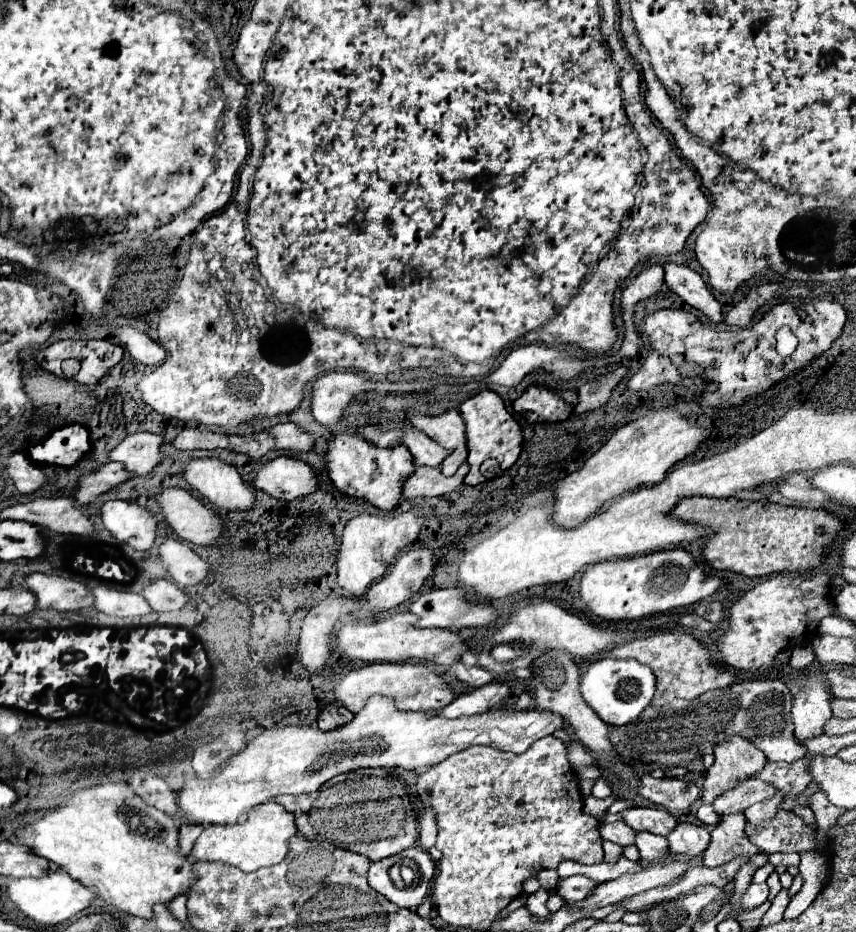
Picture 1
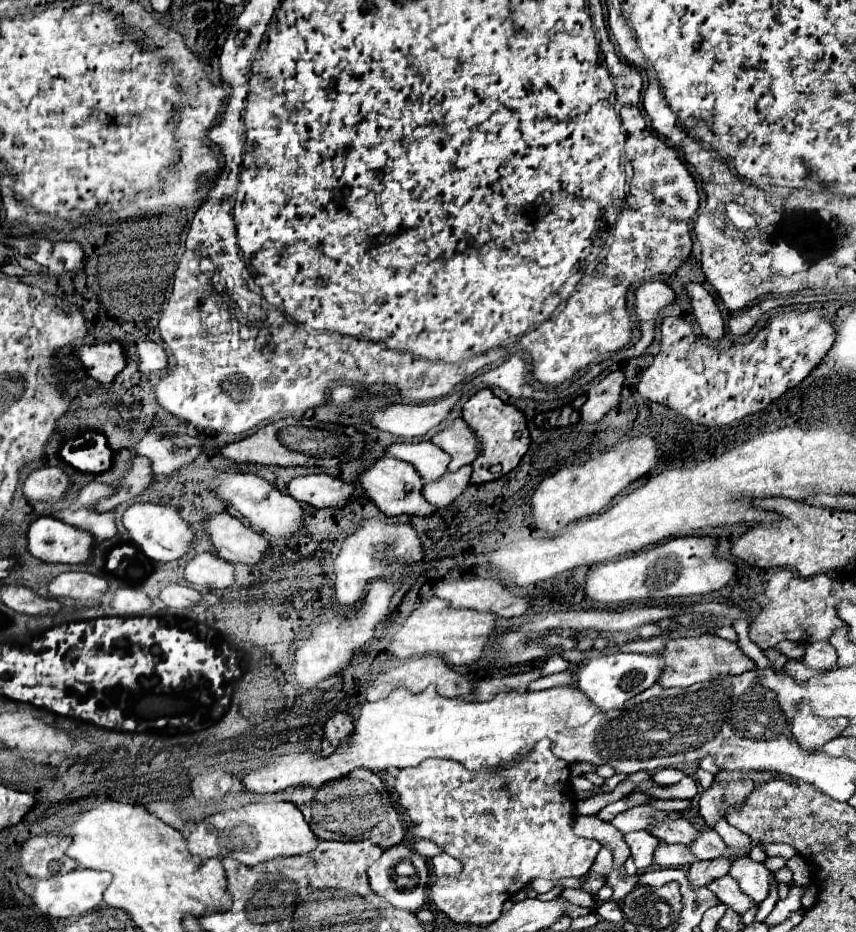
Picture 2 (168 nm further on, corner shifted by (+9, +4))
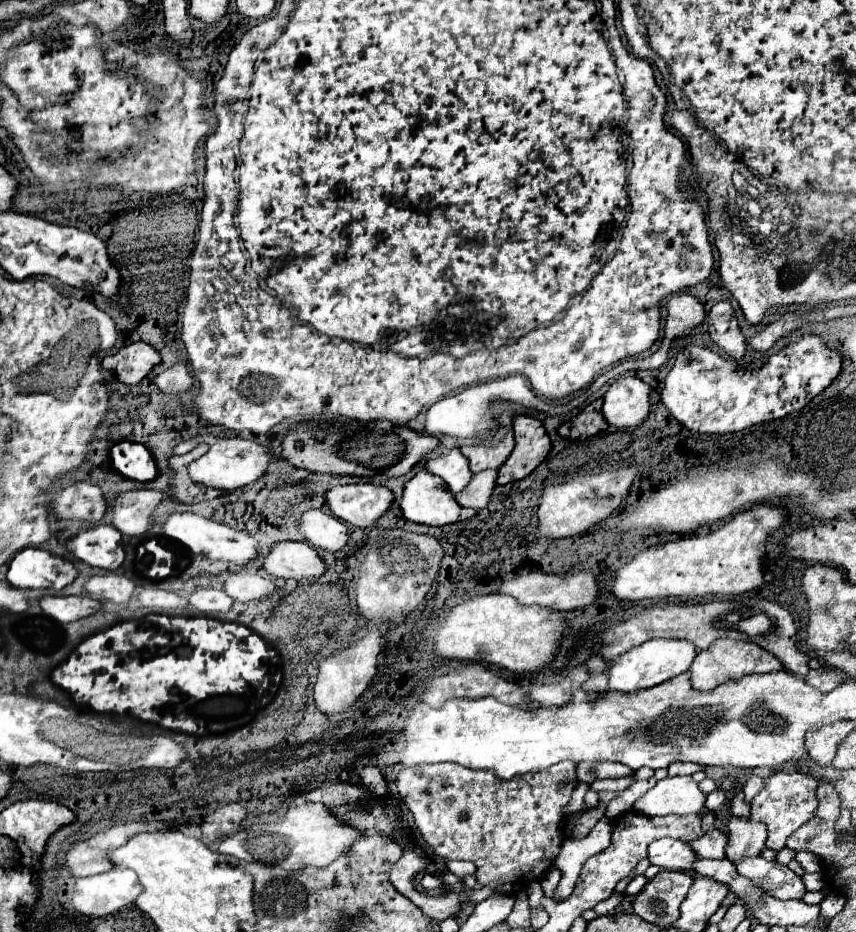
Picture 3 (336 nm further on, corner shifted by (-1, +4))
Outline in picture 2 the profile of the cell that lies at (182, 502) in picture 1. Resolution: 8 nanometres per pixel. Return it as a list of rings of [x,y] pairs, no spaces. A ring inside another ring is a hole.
[[[227,513],[211,515],[205,521],[205,529],[217,547],[217,555],[231,563],[245,563],[255,567],[265,559],[271,547],[261,533],[249,529]]]

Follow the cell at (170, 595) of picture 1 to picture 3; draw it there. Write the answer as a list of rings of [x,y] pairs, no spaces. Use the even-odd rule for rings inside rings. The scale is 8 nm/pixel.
[[[197,589],[191,593],[189,605],[203,615],[215,615],[215,613],[229,611],[233,599],[229,599],[229,595],[225,595],[225,591],[221,589]]]

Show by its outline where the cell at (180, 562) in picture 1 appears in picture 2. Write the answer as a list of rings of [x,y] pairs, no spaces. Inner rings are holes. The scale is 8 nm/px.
[[[199,553],[187,563],[185,581],[193,587],[205,585],[207,589],[229,589],[235,583],[233,565],[211,553]]]

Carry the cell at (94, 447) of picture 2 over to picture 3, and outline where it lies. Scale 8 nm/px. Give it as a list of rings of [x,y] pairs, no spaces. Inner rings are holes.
[[[119,441],[109,447],[109,465],[123,477],[135,481],[151,481],[157,477],[153,455],[139,443]]]

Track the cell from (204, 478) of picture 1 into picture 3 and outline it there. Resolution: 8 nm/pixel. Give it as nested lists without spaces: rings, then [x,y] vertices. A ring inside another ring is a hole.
[[[307,509],[299,515],[297,529],[305,535],[311,547],[339,551],[349,541],[349,529],[337,517],[319,509]]]

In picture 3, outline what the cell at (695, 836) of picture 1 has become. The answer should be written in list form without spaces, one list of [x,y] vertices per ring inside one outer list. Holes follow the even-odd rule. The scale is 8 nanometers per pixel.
[[[761,855],[741,857],[735,863],[735,869],[739,875],[755,881],[757,887],[777,899],[801,899],[801,895],[805,893],[801,877],[797,877],[787,865],[767,861]]]

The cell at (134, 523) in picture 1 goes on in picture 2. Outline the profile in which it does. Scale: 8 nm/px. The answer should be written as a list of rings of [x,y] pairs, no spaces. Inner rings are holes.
[[[135,503],[125,511],[123,525],[131,533],[131,539],[139,547],[139,551],[153,561],[159,561],[159,563],[175,561],[191,553],[191,543],[195,539],[195,533],[191,525],[185,519],[181,519],[175,507],[155,505],[155,503]]]

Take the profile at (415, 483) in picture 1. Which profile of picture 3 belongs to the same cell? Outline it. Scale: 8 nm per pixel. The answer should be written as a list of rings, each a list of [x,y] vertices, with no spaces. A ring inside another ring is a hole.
[[[485,469],[481,473],[475,473],[467,487],[455,495],[455,501],[461,503],[461,507],[471,507],[471,509],[483,509],[487,507],[493,487],[495,487],[495,469]]]

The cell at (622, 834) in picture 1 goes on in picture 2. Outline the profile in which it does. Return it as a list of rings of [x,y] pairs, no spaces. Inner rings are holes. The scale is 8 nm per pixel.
[[[633,831],[633,833],[625,833],[625,841],[631,849],[631,855],[633,855],[633,861],[637,865],[639,871],[645,871],[649,869],[653,863],[653,853],[655,853],[655,847],[659,847],[659,839],[655,839],[653,835],[649,835],[649,831]]]

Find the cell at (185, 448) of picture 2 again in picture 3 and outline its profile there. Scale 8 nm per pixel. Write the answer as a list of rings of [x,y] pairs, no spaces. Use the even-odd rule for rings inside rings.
[[[197,435],[197,437],[189,439],[189,441],[181,441],[179,445],[175,445],[173,453],[183,455],[183,453],[191,451],[199,443],[207,443],[211,449],[209,449],[207,455],[199,457],[197,461],[187,465],[189,477],[195,483],[201,483],[205,487],[217,487],[217,489],[223,489],[223,491],[233,491],[233,489],[239,489],[239,487],[243,487],[247,483],[253,483],[255,479],[261,477],[261,473],[267,471],[267,465],[273,459],[271,453],[263,445],[259,445],[255,441],[223,439],[223,437],[211,437],[211,435]]]

